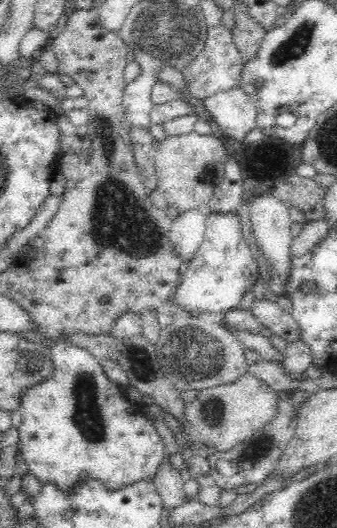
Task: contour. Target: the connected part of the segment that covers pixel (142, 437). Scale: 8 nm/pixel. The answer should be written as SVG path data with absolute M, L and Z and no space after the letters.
M54 340L53 346L49 348L50 360L54 362L53 370L50 375L39 384L26 388L20 396L20 410L22 414L22 423L18 428L20 441L18 448L25 460L27 472L36 476L43 483L55 483L59 489L63 491L72 491L81 481L88 481L89 479L97 479L105 485L105 487L113 490L123 488L124 486L136 483L140 480L151 480L154 478L161 461L165 456L165 446L161 440L161 436L157 433L152 421L149 421L145 416L133 416L137 412L137 406L126 399L124 387L114 383L108 379L104 373L102 364L89 351L83 347L73 345L73 343L65 340Z

